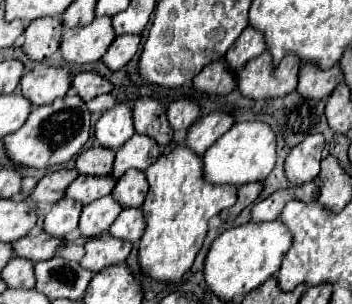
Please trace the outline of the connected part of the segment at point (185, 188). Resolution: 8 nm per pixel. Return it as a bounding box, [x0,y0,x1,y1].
[139,148,237,282]

